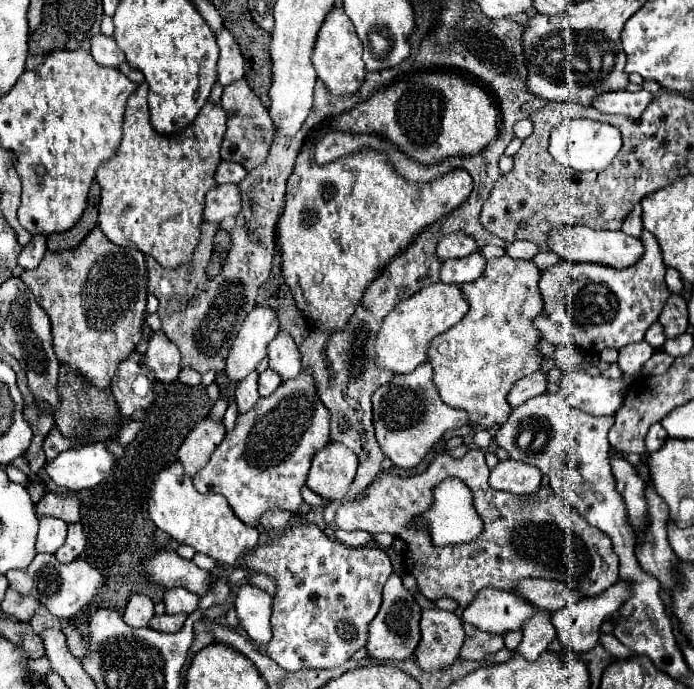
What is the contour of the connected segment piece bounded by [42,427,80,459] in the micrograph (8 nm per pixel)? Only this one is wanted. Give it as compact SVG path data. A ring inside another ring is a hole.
M52 427L52 429L50 429L50 433L48 433L48 435L46 435L46 439L44 439L42 449L44 449L44 453L46 453L46 459L54 459L54 455L58 455L60 451L66 451L66 449L76 447L76 445L80 445L80 443L78 443L78 441L72 441L72 439L62 437L62 435L60 435L60 431L58 431L56 427Z

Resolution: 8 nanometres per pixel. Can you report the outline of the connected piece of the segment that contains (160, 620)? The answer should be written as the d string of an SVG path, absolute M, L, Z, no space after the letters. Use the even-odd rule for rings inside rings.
M176 613L176 615L154 615L152 621L150 621L150 627L154 631L160 631L160 633L176 633L182 629L184 621L186 621L186 613Z

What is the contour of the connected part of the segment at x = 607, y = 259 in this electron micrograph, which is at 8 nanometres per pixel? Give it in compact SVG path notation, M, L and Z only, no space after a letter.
M582 225L552 229L550 249L554 253L558 253L560 257L568 259L568 261L598 263L598 265L608 265L608 267L614 267L614 269L632 267L644 255L642 241L636 239L636 237L630 237L622 231L602 231L602 229L598 231L598 229L590 229L590 227L582 227Z

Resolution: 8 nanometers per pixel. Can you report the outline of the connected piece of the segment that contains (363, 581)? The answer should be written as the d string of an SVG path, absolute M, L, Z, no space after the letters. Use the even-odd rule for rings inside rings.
M312 523L290 527L290 533L278 541L256 547L244 557L244 565L252 571L274 577L278 583L278 593L272 603L272 639L268 643L268 657L288 671L332 669L346 663L360 647L364 647L368 625L382 603L382 587L392 575L390 557L380 547L348 547L340 541L328 539L324 531Z

